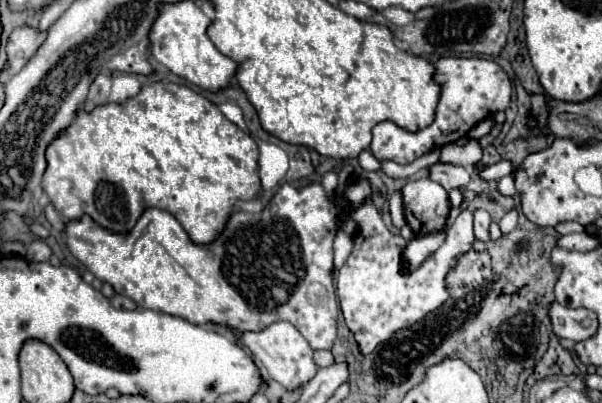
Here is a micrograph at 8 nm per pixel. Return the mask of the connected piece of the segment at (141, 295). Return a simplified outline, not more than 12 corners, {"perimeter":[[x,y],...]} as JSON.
{"perimeter":[[283,183],[207,245],[149,207],[67,249],[141,309],[331,349],[337,217],[371,197]]}

